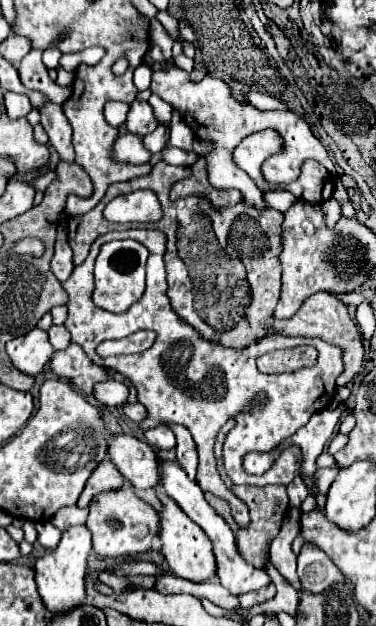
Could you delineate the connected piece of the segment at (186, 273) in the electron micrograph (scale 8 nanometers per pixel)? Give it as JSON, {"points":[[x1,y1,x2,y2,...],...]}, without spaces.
{"points":[[156,163,152,171,144,177,136,177,124,183,112,183,102,201,92,211,68,219,68,241,74,251,74,265,78,267,84,263,90,245,98,235,122,229,120,225,110,223,102,217,102,209,106,207,106,203,120,193,150,189,158,195,164,217,144,227,158,229,168,239,164,263,168,275,166,295,170,299,172,311,176,311,180,319,190,323,202,339,218,343,226,349,246,349,248,345,268,335,266,331,274,329,274,301,278,301,280,283,280,267,276,257,280,253,282,213,274,209,256,211,246,201,222,211,214,211,212,203,200,197,170,201,168,191,172,183,188,175,188,167]]}

